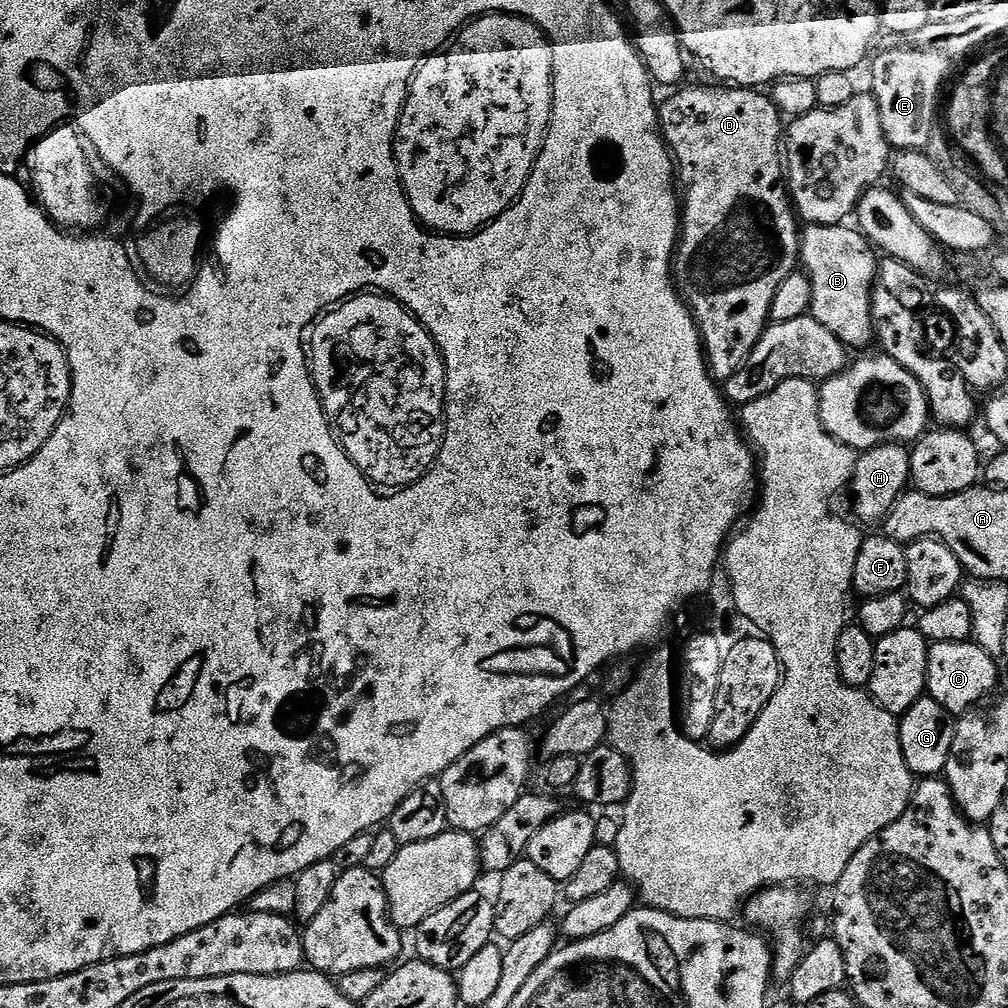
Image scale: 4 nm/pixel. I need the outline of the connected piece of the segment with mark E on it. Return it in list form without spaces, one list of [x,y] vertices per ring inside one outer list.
[[[894,48],[884,51],[872,64],[872,92],[880,107],[878,117],[883,133],[891,147],[896,150],[924,150],[936,132],[936,107],[940,104],[940,88],[943,86],[954,62],[947,53],[920,48]]]

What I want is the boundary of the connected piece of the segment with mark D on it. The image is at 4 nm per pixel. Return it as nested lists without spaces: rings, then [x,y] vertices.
[[[716,86],[720,88],[684,88],[676,92],[668,101],[659,105],[660,132],[664,135],[664,143],[668,145],[673,157],[675,167],[678,169],[678,180],[685,184],[682,188],[682,227],[678,247],[674,253],[674,283],[677,292],[684,298],[685,304],[695,316],[700,326],[700,336],[704,340],[704,350],[708,357],[708,371],[712,373],[713,380],[723,382],[735,376],[736,371],[744,365],[746,358],[758,346],[765,328],[770,323],[772,303],[776,297],[778,286],[786,282],[791,272],[797,271],[800,264],[800,238],[801,225],[798,223],[796,209],[793,207],[789,195],[789,186],[786,183],[786,164],[782,159],[782,137],[786,132],[786,124],[772,101],[771,95],[754,88],[741,88],[739,86]]]

